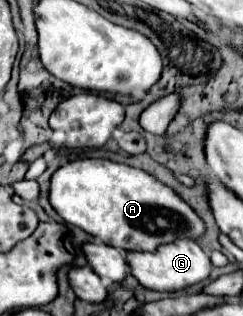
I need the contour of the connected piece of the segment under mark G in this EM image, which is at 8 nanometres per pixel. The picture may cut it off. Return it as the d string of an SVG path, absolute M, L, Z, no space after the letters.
M177 239L175 243L159 245L157 251L145 253L145 251L127 251L127 265L131 275L147 289L153 291L177 291L187 285L199 283L209 277L213 265L207 257L207 253L191 239Z

